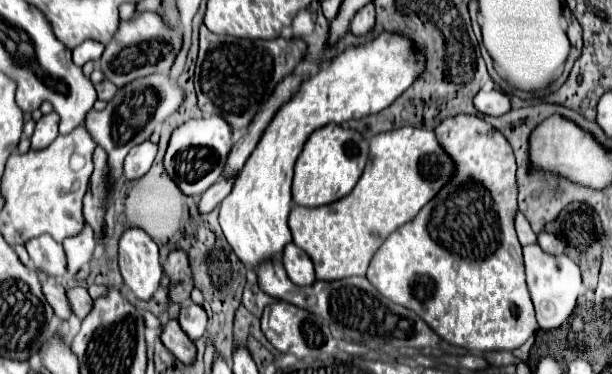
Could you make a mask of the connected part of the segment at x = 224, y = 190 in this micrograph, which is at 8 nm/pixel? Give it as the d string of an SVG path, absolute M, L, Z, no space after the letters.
M222 178L222 180L218 180L214 186L210 186L210 188L202 194L202 198L200 198L200 202L198 202L200 212L208 212L208 210L220 206L220 202L232 192L232 182L236 182L236 178Z

